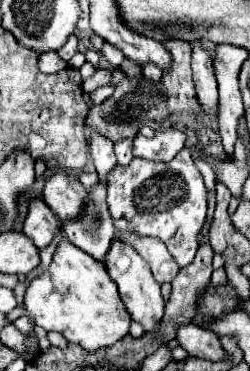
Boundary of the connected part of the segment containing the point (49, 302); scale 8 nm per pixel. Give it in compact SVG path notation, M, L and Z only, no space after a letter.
M61 241L45 275L31 279L25 291L25 307L33 315L35 325L61 333L69 343L77 343L85 351L109 347L129 333L131 317L103 261L93 259L69 241Z

